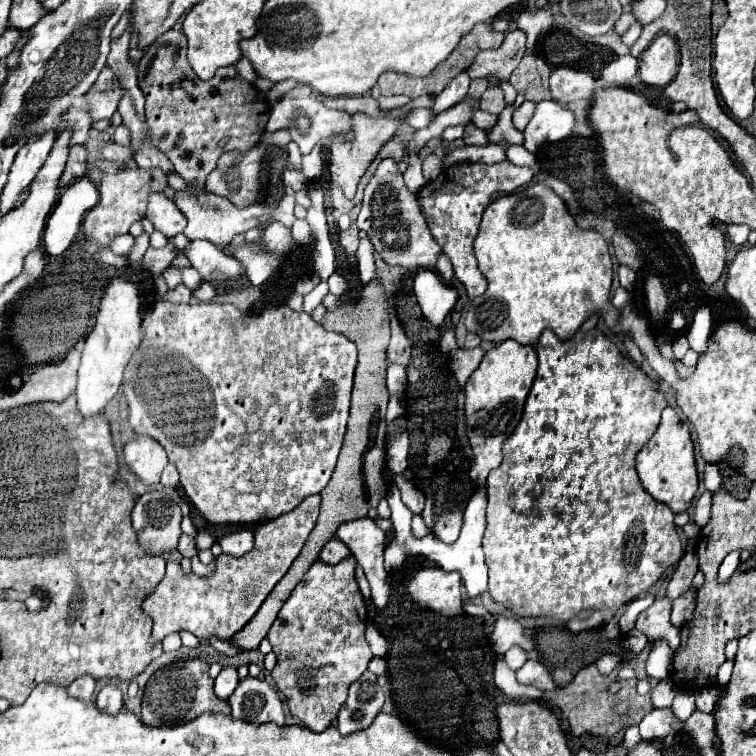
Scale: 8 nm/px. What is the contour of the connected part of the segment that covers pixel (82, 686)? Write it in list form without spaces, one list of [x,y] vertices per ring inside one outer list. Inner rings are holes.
[[[84,675],[80,679],[76,679],[70,687],[68,687],[68,693],[76,699],[82,699],[82,701],[90,701],[92,695],[94,695],[94,685],[96,681],[90,677],[90,675]]]

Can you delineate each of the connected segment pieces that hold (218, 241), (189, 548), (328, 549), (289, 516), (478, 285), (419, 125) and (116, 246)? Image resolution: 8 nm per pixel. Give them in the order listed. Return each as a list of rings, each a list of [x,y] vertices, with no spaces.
[[[188,185],[188,191],[176,193],[176,205],[188,219],[184,235],[192,241],[194,239],[212,241],[214,245],[218,245],[218,249],[222,249],[226,243],[230,243],[234,239],[234,235],[246,233],[252,227],[268,227],[270,223],[278,221],[278,223],[286,225],[288,229],[292,229],[292,223],[294,223],[294,191],[292,189],[286,191],[280,205],[276,205],[276,207],[256,203],[256,205],[250,205],[248,209],[236,209],[228,199],[208,193],[206,189],[200,189],[200,185]]]
[[[186,534],[181,535],[177,545],[177,550],[180,552],[180,554],[182,554],[183,557],[187,557],[189,559],[191,559],[193,555],[198,552],[193,539]]]
[[[330,539],[330,541],[324,545],[324,549],[322,549],[322,553],[320,553],[320,559],[322,559],[324,563],[334,565],[334,563],[338,563],[338,561],[350,557],[350,555],[352,555],[350,549],[348,549],[340,539]]]
[[[320,495],[306,497],[294,511],[262,523],[254,529],[254,547],[242,557],[222,553],[216,557],[216,571],[208,577],[196,573],[184,573],[180,561],[168,561],[166,577],[142,603],[146,615],[154,619],[154,639],[162,641],[170,633],[182,629],[192,631],[196,637],[208,637],[216,633],[222,639],[236,635],[260,609],[274,585],[286,575],[292,561],[304,547],[310,531],[316,525],[320,509]]]
[[[482,161],[458,163],[442,169],[440,175],[434,181],[426,183],[416,195],[420,211],[424,213],[424,219],[430,227],[432,237],[442,245],[442,251],[450,257],[454,265],[454,275],[466,287],[466,293],[470,299],[482,295],[488,289],[488,281],[480,273],[474,257],[474,249],[472,249],[484,209],[490,205],[490,201],[496,195],[514,193],[518,187],[528,185],[532,177],[534,177],[534,171],[530,167],[516,167],[510,161],[492,163],[492,165]]]
[[[412,109],[406,117],[404,117],[404,123],[410,125],[412,129],[424,129],[432,123],[432,111],[430,109]]]
[[[126,233],[126,235],[120,235],[120,237],[112,239],[110,249],[112,249],[116,255],[128,255],[130,249],[132,249],[132,245],[134,245],[134,237],[132,237],[130,233]]]

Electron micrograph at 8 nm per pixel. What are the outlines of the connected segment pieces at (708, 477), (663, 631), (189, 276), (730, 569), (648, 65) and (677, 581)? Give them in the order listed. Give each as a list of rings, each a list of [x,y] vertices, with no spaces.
[[[712,463],[706,465],[706,471],[704,471],[704,487],[710,493],[718,493],[718,489],[722,487],[722,475],[718,471],[718,465],[712,465]]]
[[[666,597],[656,599],[646,611],[642,611],[636,617],[636,629],[642,631],[650,641],[658,637],[666,637],[674,651],[676,645],[680,645],[680,631],[670,623],[670,607],[672,601],[668,601]]]
[[[188,267],[188,269],[180,269],[180,273],[182,273],[182,281],[184,281],[186,287],[190,287],[192,291],[200,287],[202,277],[200,277],[200,273],[198,273],[196,269],[192,269],[192,267]]]
[[[732,551],[732,553],[722,561],[722,565],[720,565],[720,569],[718,569],[720,581],[726,581],[726,579],[738,569],[738,565],[740,565],[740,551]]]
[[[660,33],[642,53],[638,75],[646,85],[662,89],[676,77],[678,63],[680,63],[680,51],[676,37]]]
[[[686,553],[682,563],[676,567],[670,583],[668,583],[668,589],[666,589],[666,597],[668,599],[676,599],[686,587],[690,587],[694,575],[698,571],[698,557],[694,553]]]

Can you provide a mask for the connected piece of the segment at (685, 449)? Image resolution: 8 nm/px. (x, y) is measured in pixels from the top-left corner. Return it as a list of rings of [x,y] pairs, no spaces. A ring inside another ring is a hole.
[[[672,407],[662,411],[660,425],[652,439],[636,455],[636,471],[642,487],[660,503],[668,505],[674,513],[682,513],[692,505],[692,499],[698,491],[698,473],[694,463],[694,445],[690,439],[690,429],[676,415]]]

